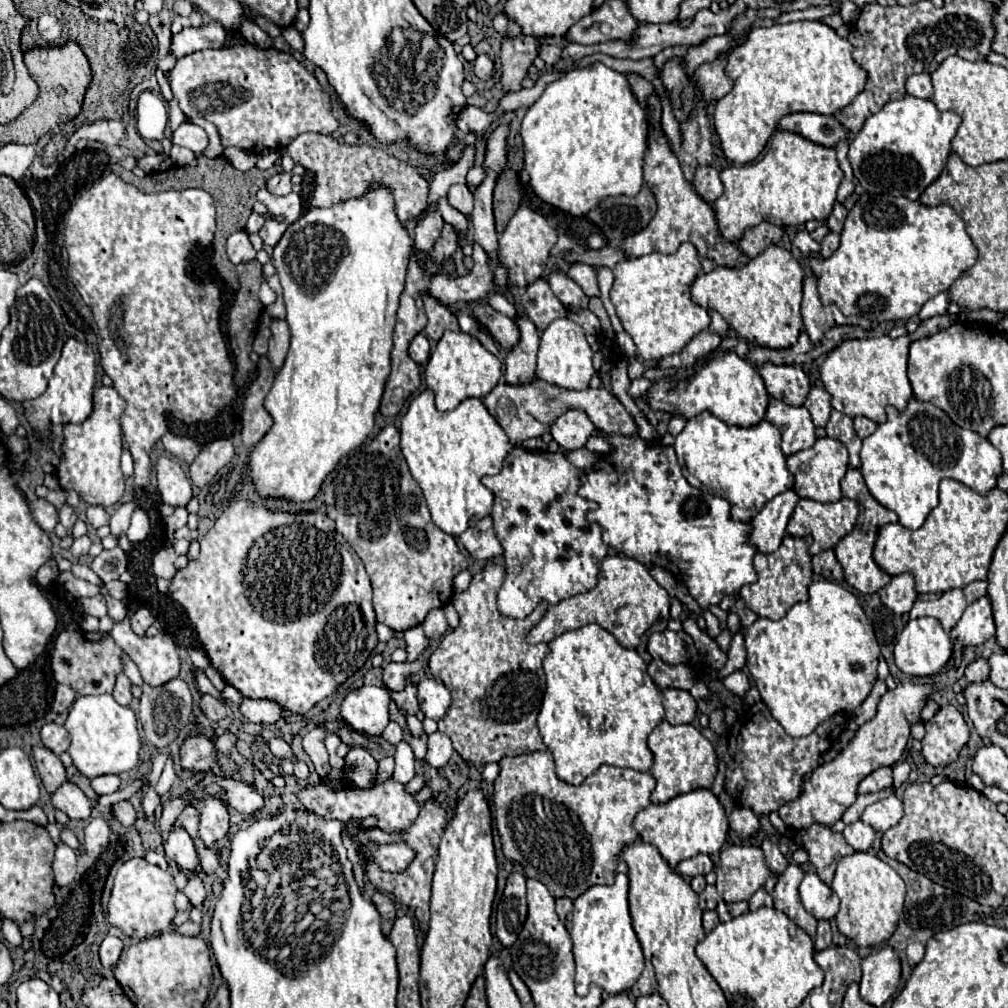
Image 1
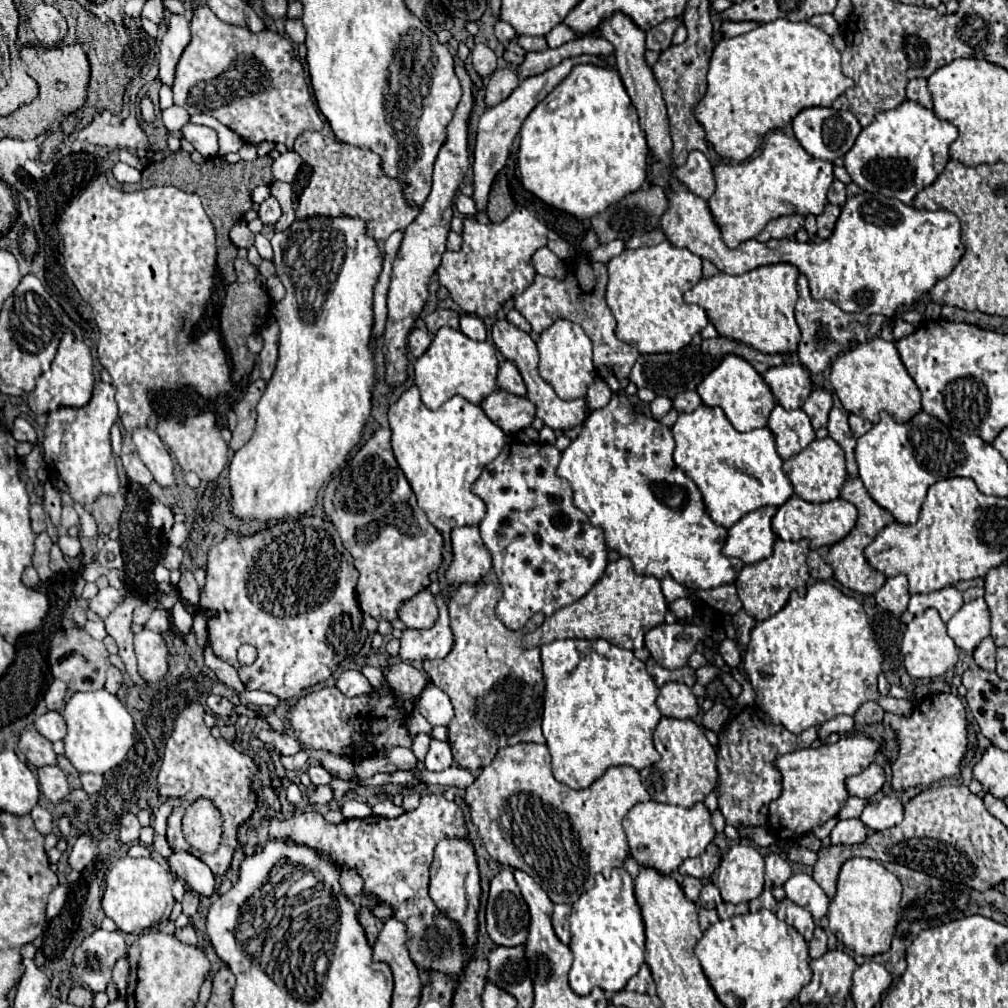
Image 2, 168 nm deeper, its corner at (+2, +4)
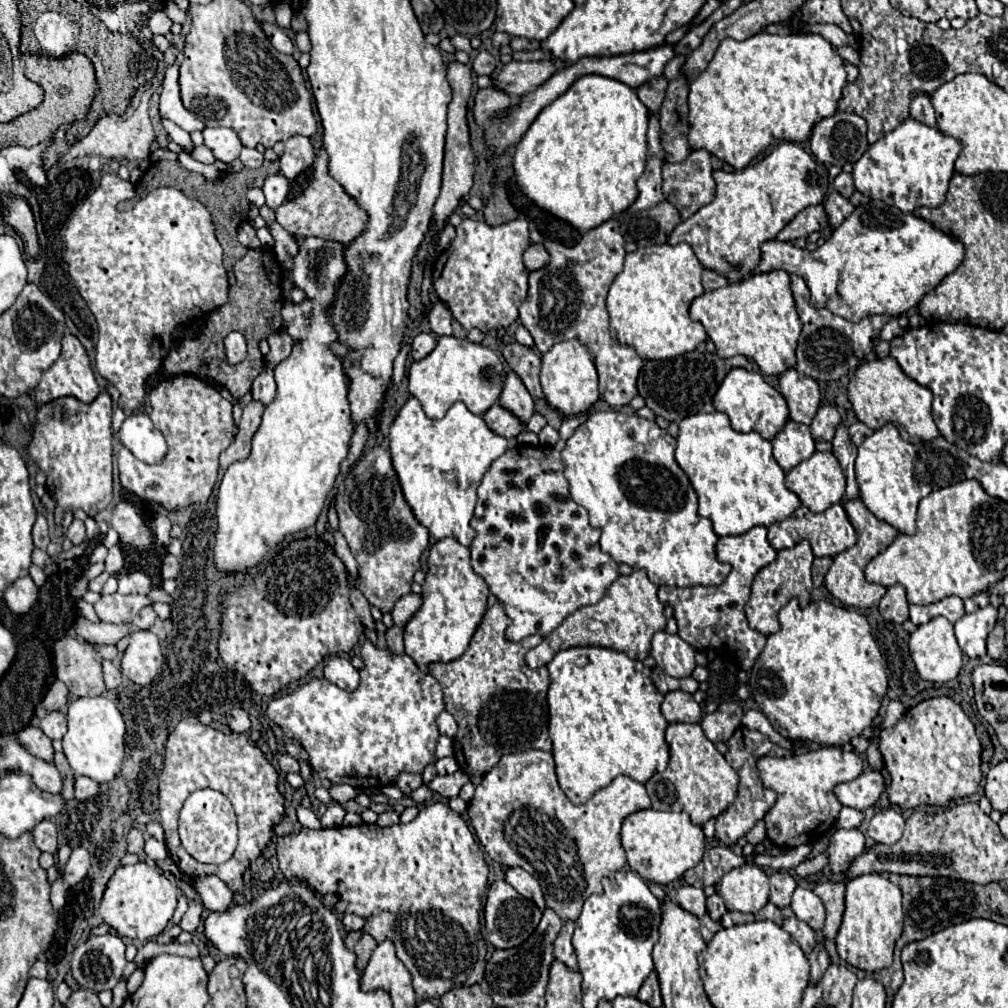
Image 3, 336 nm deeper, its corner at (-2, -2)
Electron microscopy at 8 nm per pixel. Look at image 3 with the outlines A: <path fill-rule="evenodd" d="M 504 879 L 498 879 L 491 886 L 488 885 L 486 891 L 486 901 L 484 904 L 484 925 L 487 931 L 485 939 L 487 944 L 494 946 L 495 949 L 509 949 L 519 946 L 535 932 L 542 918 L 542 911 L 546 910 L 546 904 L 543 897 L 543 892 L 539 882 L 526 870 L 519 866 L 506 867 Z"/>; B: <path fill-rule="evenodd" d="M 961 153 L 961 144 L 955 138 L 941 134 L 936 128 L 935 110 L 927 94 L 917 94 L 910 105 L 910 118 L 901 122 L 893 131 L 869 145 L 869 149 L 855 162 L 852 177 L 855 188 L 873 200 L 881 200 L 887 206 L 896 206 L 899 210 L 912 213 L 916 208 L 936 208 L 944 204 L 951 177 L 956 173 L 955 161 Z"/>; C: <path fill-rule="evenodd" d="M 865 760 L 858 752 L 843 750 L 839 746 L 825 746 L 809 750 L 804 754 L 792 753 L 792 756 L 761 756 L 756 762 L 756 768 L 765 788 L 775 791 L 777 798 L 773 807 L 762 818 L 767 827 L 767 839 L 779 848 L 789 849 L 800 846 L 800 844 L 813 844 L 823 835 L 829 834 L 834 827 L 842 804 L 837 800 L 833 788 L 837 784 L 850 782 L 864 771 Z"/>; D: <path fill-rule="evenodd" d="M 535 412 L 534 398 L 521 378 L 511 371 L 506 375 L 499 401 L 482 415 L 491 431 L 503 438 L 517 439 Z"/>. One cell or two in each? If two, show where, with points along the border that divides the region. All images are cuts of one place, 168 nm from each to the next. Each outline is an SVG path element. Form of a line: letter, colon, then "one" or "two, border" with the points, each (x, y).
A: two, border (504, 880), (523, 896), (530, 899), (541, 911)
B: two, border (910, 117), (923, 122), (935, 127)
C: one
D: two, border (498, 402), (511, 412), (524, 424)

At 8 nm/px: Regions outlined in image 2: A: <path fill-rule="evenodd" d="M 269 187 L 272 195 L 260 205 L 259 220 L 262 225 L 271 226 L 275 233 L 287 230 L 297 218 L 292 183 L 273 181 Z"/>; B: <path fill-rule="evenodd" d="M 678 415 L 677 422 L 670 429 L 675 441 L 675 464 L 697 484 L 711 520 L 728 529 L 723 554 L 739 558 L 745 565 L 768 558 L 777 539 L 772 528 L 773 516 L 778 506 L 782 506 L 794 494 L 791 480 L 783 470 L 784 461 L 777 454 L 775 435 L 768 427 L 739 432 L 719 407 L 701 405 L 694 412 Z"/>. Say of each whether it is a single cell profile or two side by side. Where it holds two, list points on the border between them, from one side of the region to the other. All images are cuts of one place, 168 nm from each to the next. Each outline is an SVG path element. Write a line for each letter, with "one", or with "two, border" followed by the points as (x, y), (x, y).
A: two, border (271, 195), (280, 205), (282, 212), (273, 227)
B: two, border (777, 507), (775, 505), (762, 505), (757, 509), (749, 511), (727, 528)

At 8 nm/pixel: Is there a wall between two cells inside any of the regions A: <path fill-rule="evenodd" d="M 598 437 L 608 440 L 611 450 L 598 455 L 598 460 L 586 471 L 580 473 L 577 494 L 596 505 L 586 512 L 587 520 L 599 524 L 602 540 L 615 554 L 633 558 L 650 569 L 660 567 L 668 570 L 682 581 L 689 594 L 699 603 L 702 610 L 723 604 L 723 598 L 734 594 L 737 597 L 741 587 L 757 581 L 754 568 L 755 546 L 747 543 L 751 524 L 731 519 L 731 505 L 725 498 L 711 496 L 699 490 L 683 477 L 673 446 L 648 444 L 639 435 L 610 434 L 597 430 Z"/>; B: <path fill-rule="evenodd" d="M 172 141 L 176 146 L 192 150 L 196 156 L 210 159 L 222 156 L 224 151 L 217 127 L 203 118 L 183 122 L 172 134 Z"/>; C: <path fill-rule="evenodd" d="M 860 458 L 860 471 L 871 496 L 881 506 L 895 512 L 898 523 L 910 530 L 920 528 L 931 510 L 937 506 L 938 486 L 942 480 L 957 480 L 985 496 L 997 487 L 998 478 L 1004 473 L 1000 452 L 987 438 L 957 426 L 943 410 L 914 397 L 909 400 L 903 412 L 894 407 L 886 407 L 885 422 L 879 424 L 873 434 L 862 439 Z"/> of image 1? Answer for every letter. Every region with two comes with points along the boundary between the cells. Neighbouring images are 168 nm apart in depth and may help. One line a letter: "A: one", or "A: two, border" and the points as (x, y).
A: one
B: two, border (190, 120), (200, 125), (208, 135), (208, 144), (201, 154)
C: one

